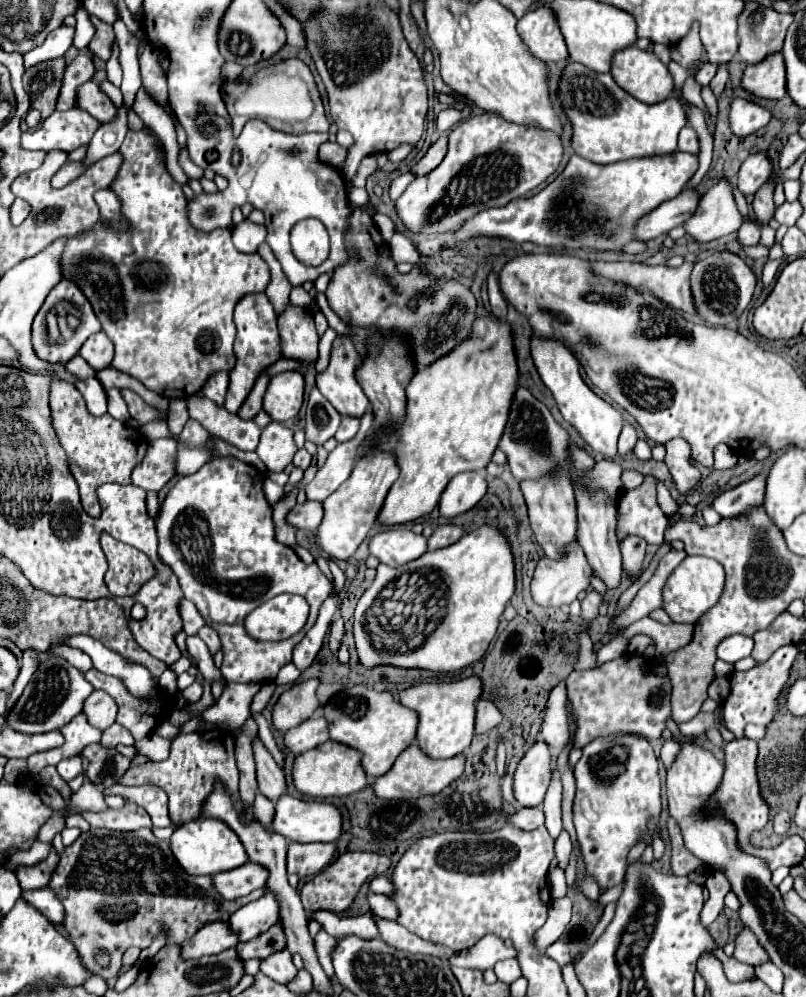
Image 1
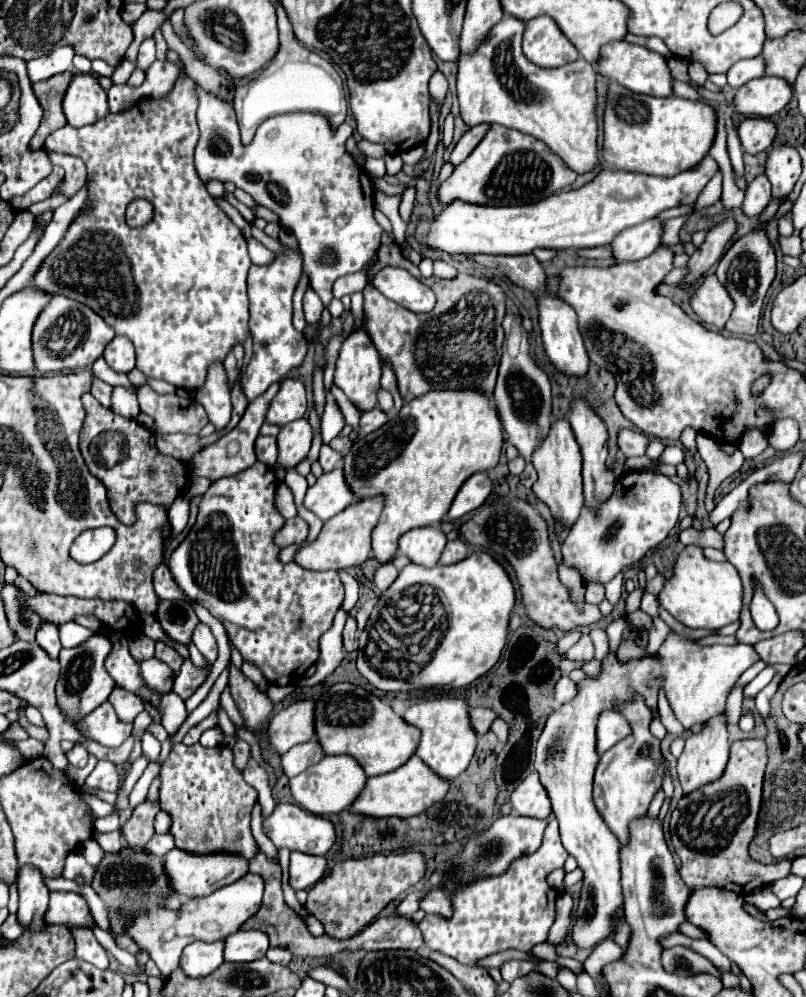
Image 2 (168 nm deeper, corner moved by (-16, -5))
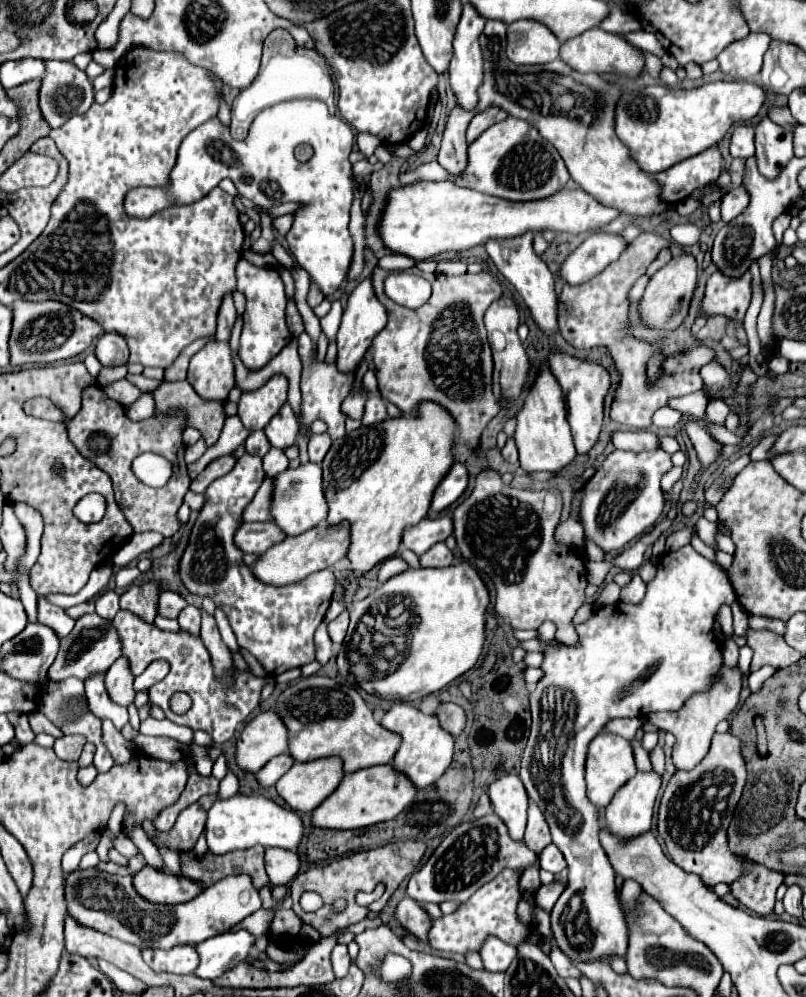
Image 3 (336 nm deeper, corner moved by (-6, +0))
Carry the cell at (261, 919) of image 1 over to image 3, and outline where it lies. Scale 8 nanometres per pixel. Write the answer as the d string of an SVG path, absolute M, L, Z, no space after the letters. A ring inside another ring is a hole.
M240 929L236 933L222 933L196 945L200 965L194 969L196 977L216 979L246 959L254 945L254 935Z

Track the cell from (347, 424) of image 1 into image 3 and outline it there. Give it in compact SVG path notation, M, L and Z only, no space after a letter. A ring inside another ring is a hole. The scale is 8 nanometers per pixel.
M376 393L368 395L362 423L364 425L374 425L374 423L382 423L386 417L388 417L388 413L386 413L386 399L382 399Z

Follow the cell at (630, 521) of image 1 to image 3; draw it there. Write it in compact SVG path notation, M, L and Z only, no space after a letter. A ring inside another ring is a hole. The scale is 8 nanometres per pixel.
M614 449L582 489L578 515L584 523L586 539L594 539L604 551L616 551L652 527L664 509L660 479L668 469L672 469L672 461L666 451L634 453Z

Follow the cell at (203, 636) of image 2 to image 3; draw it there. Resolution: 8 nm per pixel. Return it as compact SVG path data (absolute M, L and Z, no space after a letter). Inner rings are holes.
M188 605L180 611L178 615L178 623L182 629L198 635L200 633L200 609L194 607L194 605Z

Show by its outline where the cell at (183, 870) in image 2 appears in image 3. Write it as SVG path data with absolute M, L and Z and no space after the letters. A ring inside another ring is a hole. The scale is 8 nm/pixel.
M150 865L142 867L134 875L132 883L138 895L150 903L186 903L202 891L202 885L198 881L176 877L172 873L162 875Z

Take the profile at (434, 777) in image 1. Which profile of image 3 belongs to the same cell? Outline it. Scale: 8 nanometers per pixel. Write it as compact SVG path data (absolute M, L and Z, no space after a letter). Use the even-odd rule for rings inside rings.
M390 765L368 767L344 775L336 791L328 795L328 799L324 799L310 813L310 821L312 827L320 827L320 829L362 829L378 821L394 819L412 803L414 795L416 795L414 785L404 775L396 775L396 771Z

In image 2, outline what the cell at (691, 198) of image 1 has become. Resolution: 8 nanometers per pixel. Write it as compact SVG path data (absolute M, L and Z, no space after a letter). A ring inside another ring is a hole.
M660 218L646 220L620 232L612 242L612 252L618 262L630 262L650 256L658 246L662 246L664 222Z

